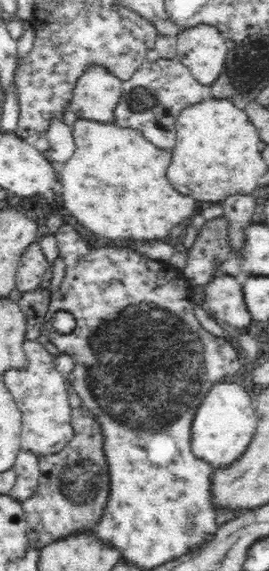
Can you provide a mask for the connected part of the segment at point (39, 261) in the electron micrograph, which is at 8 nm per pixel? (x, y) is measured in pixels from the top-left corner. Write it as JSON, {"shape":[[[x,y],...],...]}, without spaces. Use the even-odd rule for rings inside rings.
{"shape":[[[33,242],[27,247],[19,262],[16,273],[16,289],[23,294],[35,291],[41,286],[41,279],[48,267],[43,249],[38,242]]]}

